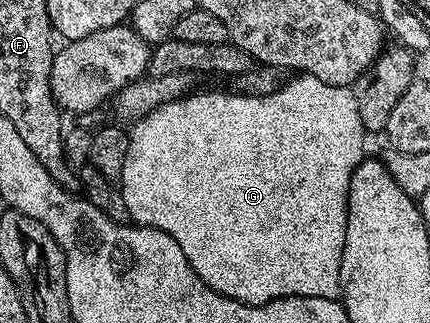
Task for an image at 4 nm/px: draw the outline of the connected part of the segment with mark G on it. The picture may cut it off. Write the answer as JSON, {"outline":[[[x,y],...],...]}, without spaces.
{"outline":[[[302,74],[290,78],[289,82],[270,95],[197,95],[190,94],[173,103],[157,107],[143,119],[136,120],[134,131],[129,135],[129,162],[123,176],[121,196],[125,202],[128,218],[142,227],[157,227],[175,241],[195,269],[195,273],[213,291],[226,295],[240,303],[254,307],[267,301],[283,297],[323,297],[324,299],[342,298],[341,262],[343,245],[347,237],[347,213],[349,212],[349,186],[355,169],[366,158],[365,138],[367,132],[359,117],[359,105],[352,90],[347,87],[327,85],[314,75]]]}

